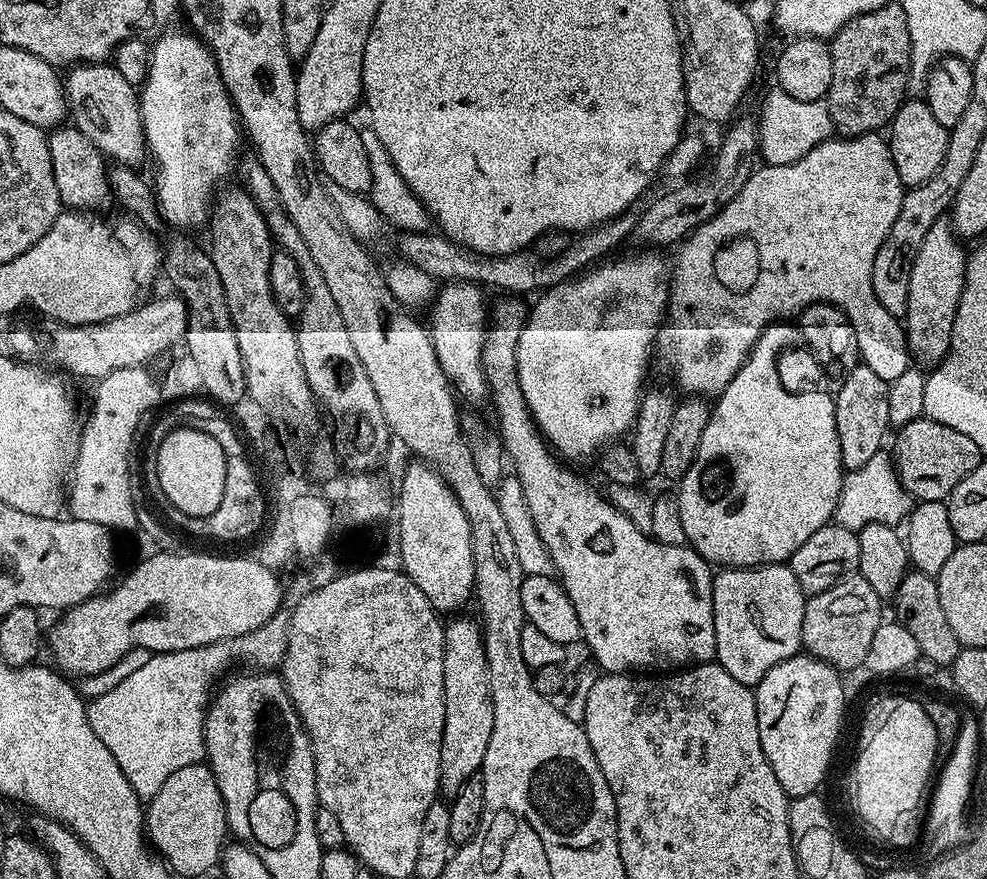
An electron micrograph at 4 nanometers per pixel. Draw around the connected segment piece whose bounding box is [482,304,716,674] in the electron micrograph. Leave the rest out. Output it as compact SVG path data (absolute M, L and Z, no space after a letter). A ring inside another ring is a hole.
M500 304L491 309L490 323L484 333L482 367L488 383L488 396L496 411L503 451L509 461L512 459L511 471L521 483L533 528L556 568L555 575L570 602L574 602L580 635L596 659L595 667L608 674L636 674L641 670L683 670L715 661L714 572L708 561L703 560L690 546L666 546L649 538L641 525L640 529L626 513L619 512L610 501L603 500L578 473L571 472L567 463L557 459L532 421L526 398L522 398L522 390L516 381L516 347L520 331L524 329L525 316L526 308L520 304Z

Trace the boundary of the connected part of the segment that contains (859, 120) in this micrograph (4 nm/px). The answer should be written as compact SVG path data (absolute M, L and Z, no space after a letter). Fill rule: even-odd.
M890 2L878 10L856 16L831 37L830 47L834 78L830 78L826 103L833 129L844 138L876 134L887 129L909 95L910 30L902 6Z

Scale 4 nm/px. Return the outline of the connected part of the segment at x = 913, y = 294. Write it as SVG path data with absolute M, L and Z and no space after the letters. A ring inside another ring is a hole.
M942 218L930 226L922 246L918 246L918 258L914 258L914 266L910 270L910 302L908 315L903 317L902 323L908 334L911 363L924 370L936 370L948 358L954 318L962 298L968 265L969 253L964 252L963 246L961 237L952 229L951 223Z

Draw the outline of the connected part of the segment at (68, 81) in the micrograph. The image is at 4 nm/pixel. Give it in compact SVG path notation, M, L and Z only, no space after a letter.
M111 62L78 64L69 67L67 72L63 77L64 99L71 123L82 130L82 134L86 134L109 161L139 165L139 160L145 159L146 145L144 129L140 127L137 89L118 74Z

